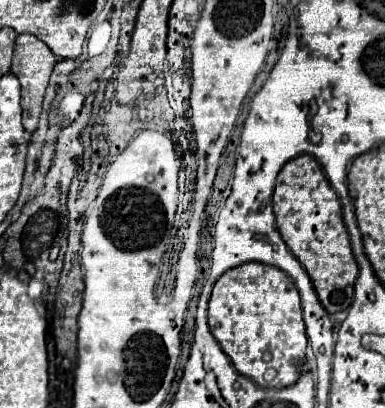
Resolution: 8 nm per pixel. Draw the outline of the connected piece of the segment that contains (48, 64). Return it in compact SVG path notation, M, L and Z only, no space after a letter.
M17 35L11 73L21 83L23 127L33 133L41 115L41 101L49 75L55 65L55 55L35 35Z

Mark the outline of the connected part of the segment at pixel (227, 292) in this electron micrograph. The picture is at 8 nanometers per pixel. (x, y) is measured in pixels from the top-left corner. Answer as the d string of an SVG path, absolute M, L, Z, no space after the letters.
M251 261L223 273L209 299L209 327L235 369L257 385L287 387L299 379L307 347L305 323L299 291L281 269Z

